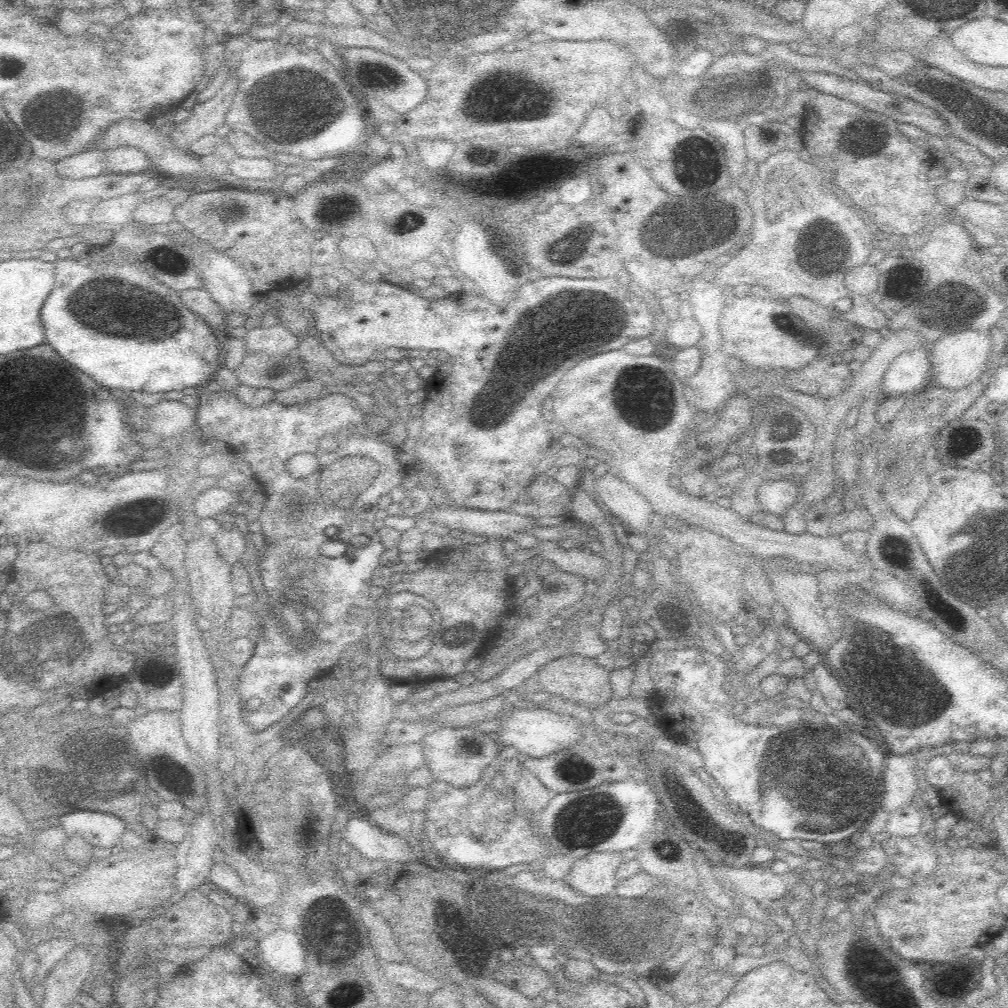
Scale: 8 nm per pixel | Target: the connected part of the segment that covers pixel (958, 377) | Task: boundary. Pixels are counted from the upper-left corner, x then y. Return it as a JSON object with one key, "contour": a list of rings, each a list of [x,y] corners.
{"contour":[[[956,332],[956,336],[944,336],[944,338],[936,340],[930,350],[934,380],[948,390],[960,390],[960,388],[968,386],[986,370],[988,352],[990,352],[990,334],[988,332]]]}

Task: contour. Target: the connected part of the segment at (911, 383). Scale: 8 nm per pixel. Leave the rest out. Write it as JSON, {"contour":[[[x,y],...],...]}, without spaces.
{"contour":[[[910,350],[900,354],[888,368],[882,380],[882,392],[888,396],[902,396],[906,392],[916,392],[922,388],[930,370],[926,350]]]}

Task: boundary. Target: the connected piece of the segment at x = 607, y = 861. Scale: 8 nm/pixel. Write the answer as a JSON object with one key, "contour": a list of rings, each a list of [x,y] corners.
{"contour":[[[590,852],[578,866],[572,866],[568,884],[586,896],[606,896],[616,886],[614,876],[620,862],[620,852]]]}

